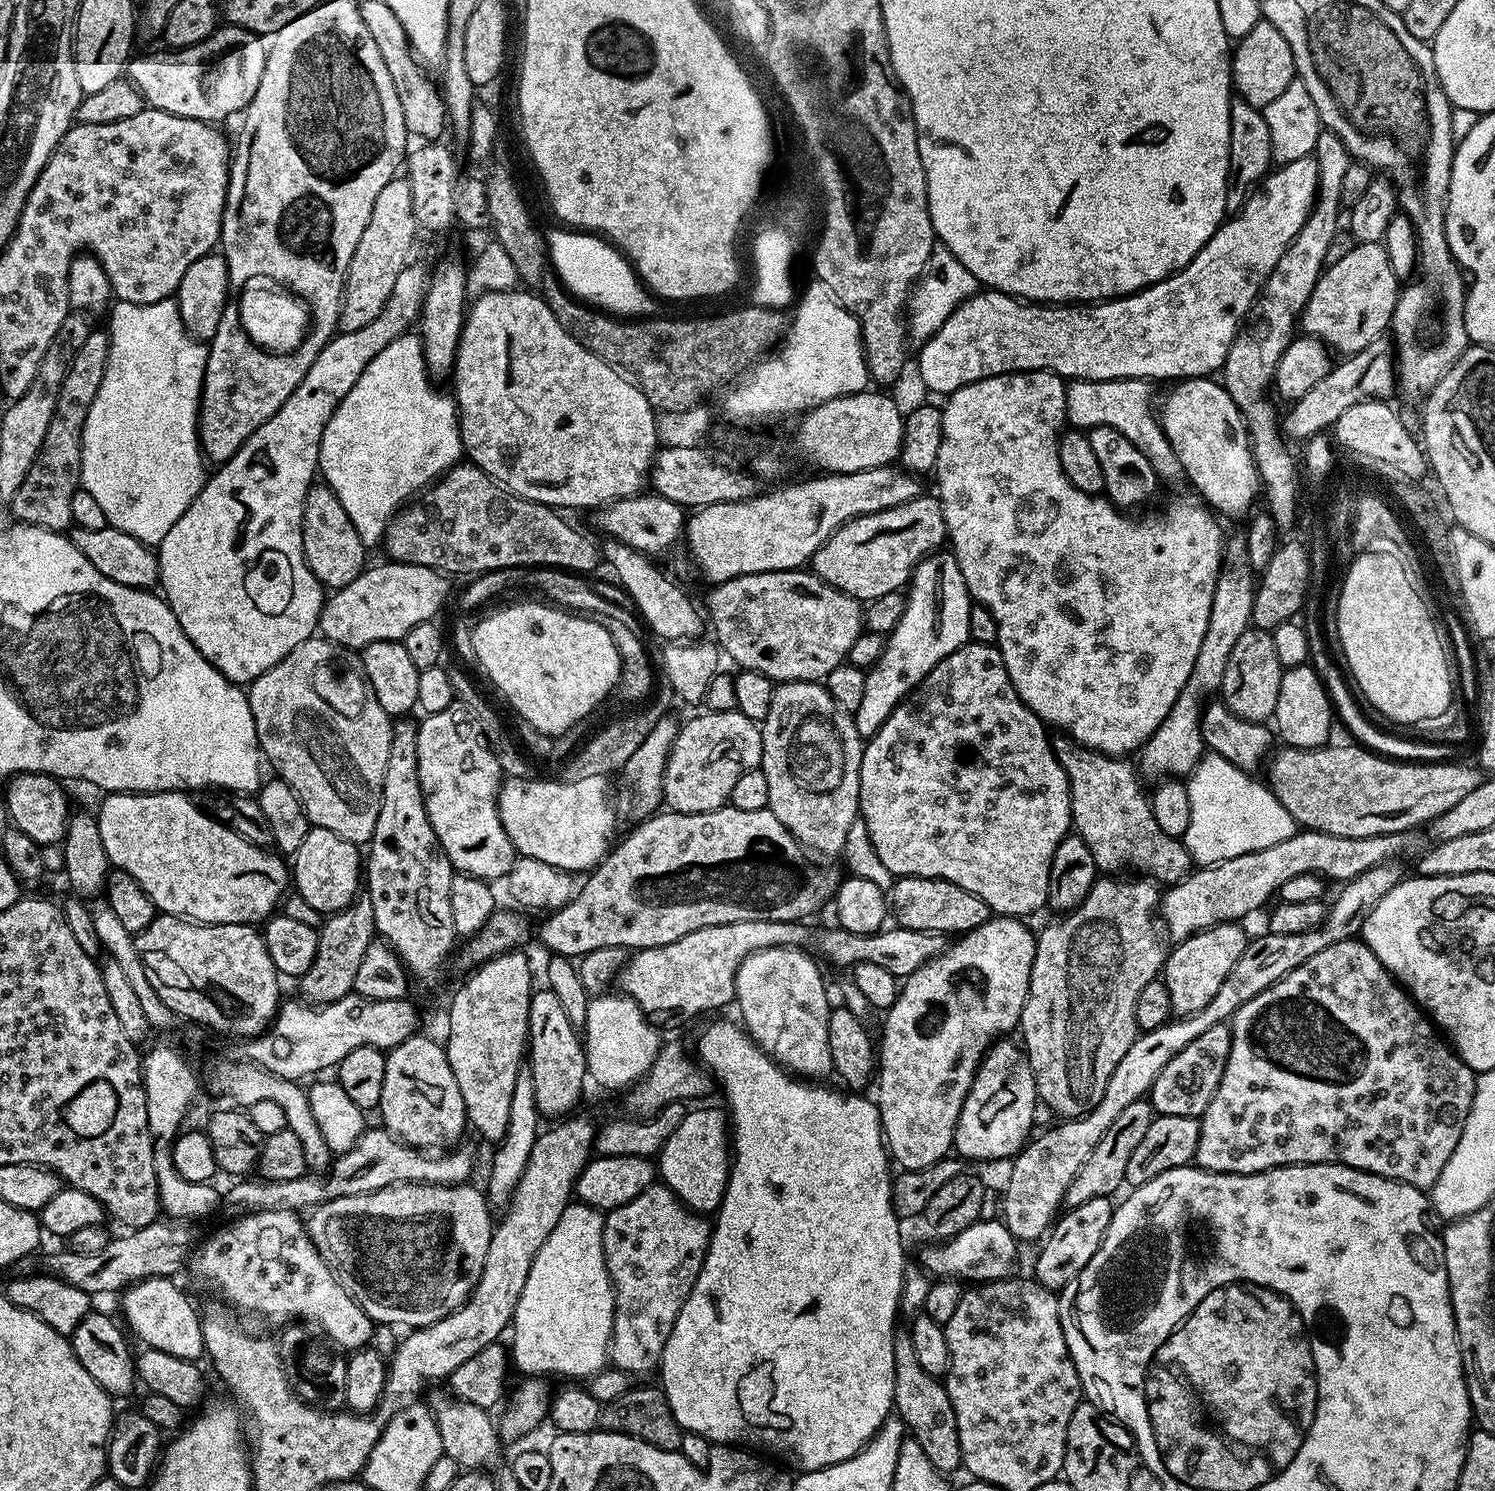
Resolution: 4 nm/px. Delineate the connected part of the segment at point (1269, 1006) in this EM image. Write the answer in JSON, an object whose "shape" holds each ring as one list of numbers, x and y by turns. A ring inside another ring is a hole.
{"shape":[[1353,938,1346,942,1334,942,1334,946,1326,946,1326,950,1318,950,1318,954,1314,954,1314,958,1306,958,1306,962,1302,962,1302,966,1298,966,1290,974,1282,977,1274,986,1262,990,1262,994,1250,998,1250,1002,1243,1004,1232,1015,1230,1027,1232,1030,1232,1045,1226,1062,1226,1070,1222,1074,1222,1082,1218,1086,1210,1106,1206,1106,1203,1116,1199,1117,1200,1137,1198,1138,1198,1150,1195,1158,1195,1163,1199,1167,1204,1168,1207,1172,1227,1172,1233,1176,1253,1176,1256,1172,1265,1172,1271,1168,1285,1168,1288,1164,1344,1164,1347,1168,1357,1168,1363,1172,1373,1172,1391,1180,1401,1180,1403,1184,1409,1184,1421,1190,1431,1190,1434,1182,1438,1182,1438,1174,1442,1174,1443,1168,1446,1167,1446,1162,1450,1162,1450,1154,1454,1154,1454,1146,1458,1146,1458,1138,1462,1138,1462,1130,1466,1126,1466,1118,1470,1114,1470,1106,1476,1093,1477,1073,1461,1062,1460,1057,1445,1043,1441,1033,1437,1031,1431,1019,1422,1011,1420,1005,1401,987,1396,977,1388,973,1382,966,1380,959,1368,949,1363,939]]}

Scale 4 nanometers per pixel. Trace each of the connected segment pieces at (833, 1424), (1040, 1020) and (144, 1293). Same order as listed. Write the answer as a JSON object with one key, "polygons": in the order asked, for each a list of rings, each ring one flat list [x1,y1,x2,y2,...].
{"polygons":[[[716,1020,706,1025,696,1040,695,1055,699,1063,711,1073,715,1083,717,1080,724,1087,724,1096,728,1099,730,1171,724,1200,714,1216,712,1237,702,1270,662,1350,659,1383,678,1426,684,1432,701,1435,713,1445,761,1448,772,1456,781,1456,789,1465,784,1464,789,1469,796,1468,797,1473,813,1472,858,1454,868,1439,889,1419,894,1408,894,1342,898,1335,896,1318,900,1311,900,1292,906,1271,904,1240,900,1237,902,1221,892,1209,894,1172,888,1169,890,1153,884,1142,884,1129,880,1126,880,1110,871,1099,863,1100,860,1094,843,1096,832,1088,824,1088,828,1086,823,1083,805,1082,793,1076,771,1060,761,1048,757,1048,747,1031,739,1023,736,1024]],[[1100,878,1096,885,1086,894,1086,898,1074,911,1056,918,1053,924,1045,926,1036,936,1036,953,1034,954,1034,966,1030,970,1030,990,1026,1002,1022,1006,1022,1018,1018,1025,1018,1032,1024,1035,1023,1051,1028,1058,1028,1064,1032,1067,1034,1082,1036,1083,1036,1095,1039,1103,1048,1108,1053,1108,1060,1118,1075,1118,1085,1116,1098,1102,1102,1102,1102,1094,1106,1094,1106,1082,1110,1082,1110,1074,1114,1074,1114,1066,1122,1062,1126,1050,1136,1041,1138,1029,1134,1018,1134,1008,1138,1002,1138,994,1146,986,1150,986,1152,980,1157,979,1164,971,1164,961,1170,951,1166,943,1166,933,1158,909,1162,899,1162,892,1153,881,1147,878,1132,878,1136,880,1120,880,1124,878]],[[159,1276,124,1289,119,1297,120,1308,124,1311,123,1323,136,1331,141,1345,162,1350,174,1358,196,1362,201,1359,199,1356,205,1355,200,1325,202,1316,198,1308,196,1312,195,1306,188,1301,187,1294,175,1284,176,1282,175,1279]]]}

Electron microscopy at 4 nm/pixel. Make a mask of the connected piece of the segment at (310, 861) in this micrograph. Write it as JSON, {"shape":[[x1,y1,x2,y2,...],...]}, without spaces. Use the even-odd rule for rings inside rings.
{"shape":[[309,827,302,846,294,853,294,859,290,864,290,876,294,881,294,892,301,896,316,912,331,914,340,912,346,905,357,899,362,888,362,852,357,845,352,844,346,838,338,838,334,830,322,830,321,828]]}

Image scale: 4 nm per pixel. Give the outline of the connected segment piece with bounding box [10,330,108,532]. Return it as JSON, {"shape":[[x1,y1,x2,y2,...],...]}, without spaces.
{"shape":[[89,331,86,342,82,342,82,350,78,350,78,354,74,354,74,362,68,364,68,373,62,382,62,390,58,390,54,418,50,418,50,426,46,426,46,438,42,438,42,446,26,478,22,478,18,494,14,494,12,499,10,512,11,515,16,515,15,519,19,523,49,528,51,532,64,532,73,527,70,498,77,488,81,487,80,443,84,423,86,414,90,414,94,394,98,394,98,386,102,384,102,374,107,361,107,331]]}

